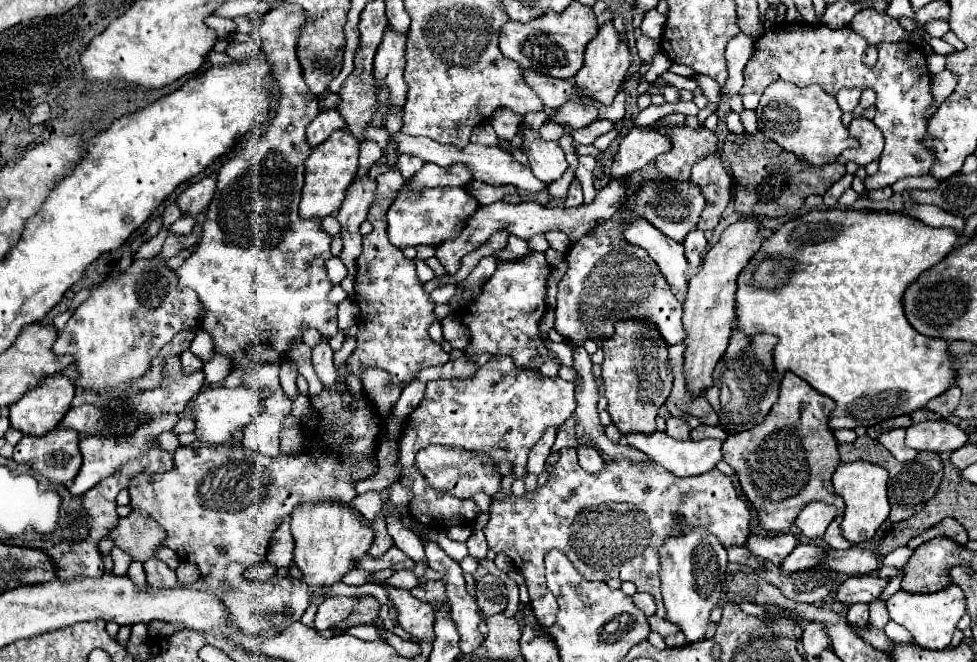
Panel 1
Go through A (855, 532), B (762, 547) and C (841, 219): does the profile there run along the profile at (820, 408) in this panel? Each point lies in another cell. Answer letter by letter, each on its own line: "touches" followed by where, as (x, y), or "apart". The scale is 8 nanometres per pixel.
A: touches (835, 490)
B: touches (776, 533)
C: touches (819, 392)

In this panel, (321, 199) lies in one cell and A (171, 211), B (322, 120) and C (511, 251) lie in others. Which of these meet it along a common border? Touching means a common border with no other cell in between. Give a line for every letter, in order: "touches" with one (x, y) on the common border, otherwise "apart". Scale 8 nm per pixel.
A: apart
B: touches (329, 136)
C: apart

